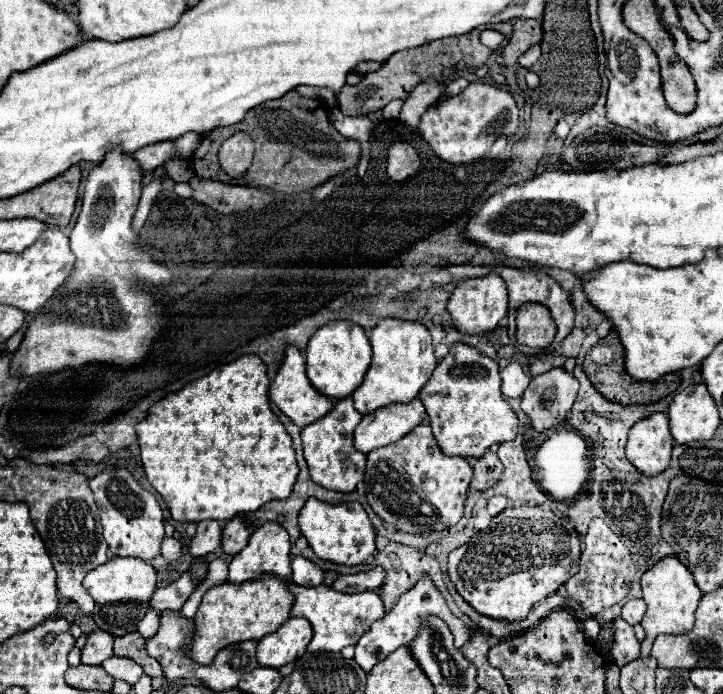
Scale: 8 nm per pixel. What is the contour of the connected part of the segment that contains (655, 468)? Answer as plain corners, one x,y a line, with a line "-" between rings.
651,414
647,420
635,424
625,446
627,460
643,476
657,476
671,460
671,434
667,432
667,416

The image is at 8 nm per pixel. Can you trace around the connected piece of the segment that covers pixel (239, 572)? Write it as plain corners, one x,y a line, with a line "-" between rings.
263,524
257,528
249,544
233,556
229,564
231,582
257,580
263,574
273,574
279,578
291,578
291,546
289,536
279,524

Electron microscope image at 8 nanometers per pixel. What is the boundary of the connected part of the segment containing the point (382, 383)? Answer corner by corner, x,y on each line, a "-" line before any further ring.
385,318
379,320
377,326
371,330
371,346
373,362
365,374
363,384
353,392
357,412
371,414
383,406
395,402
411,402
413,398
417,398
437,366
429,330
419,322

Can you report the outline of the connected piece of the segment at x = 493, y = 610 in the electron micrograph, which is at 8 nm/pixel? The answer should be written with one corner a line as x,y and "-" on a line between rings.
519,506
497,514
491,524
471,536
469,544
449,554
447,574
455,590
479,614
519,622
529,610
549,594
557,592
571,576
577,574
581,538
565,516
547,508

